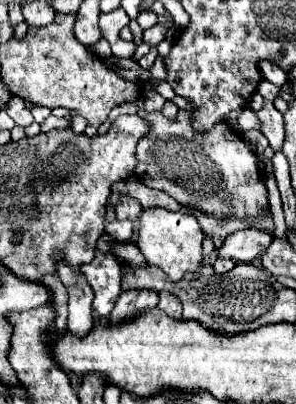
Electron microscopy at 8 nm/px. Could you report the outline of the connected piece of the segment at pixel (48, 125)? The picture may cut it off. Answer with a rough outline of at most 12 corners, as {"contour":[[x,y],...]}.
{"contour":[[49,115],[41,131],[67,129],[69,119]]}

